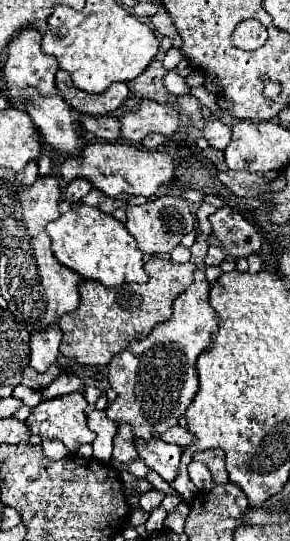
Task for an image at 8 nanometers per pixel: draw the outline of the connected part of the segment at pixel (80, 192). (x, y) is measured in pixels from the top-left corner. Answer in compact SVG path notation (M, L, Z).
M74 178L74 182L70 182L68 186L66 186L66 190L64 190L64 198L70 202L70 204L74 204L74 202L78 202L80 198L84 198L88 192L90 192L90 184L86 182L86 178Z

